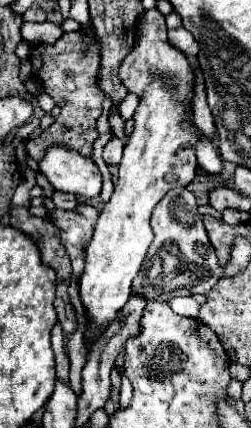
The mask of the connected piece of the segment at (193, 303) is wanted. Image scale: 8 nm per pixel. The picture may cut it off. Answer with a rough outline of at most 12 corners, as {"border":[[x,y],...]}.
{"border":[[174,297],[170,307],[184,317],[198,317],[194,297]]}

